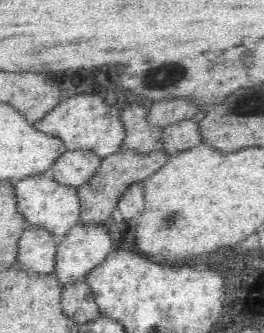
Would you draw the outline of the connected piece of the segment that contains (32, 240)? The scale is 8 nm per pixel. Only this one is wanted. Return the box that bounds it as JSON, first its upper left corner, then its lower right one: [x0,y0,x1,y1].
[17,224,59,274]

